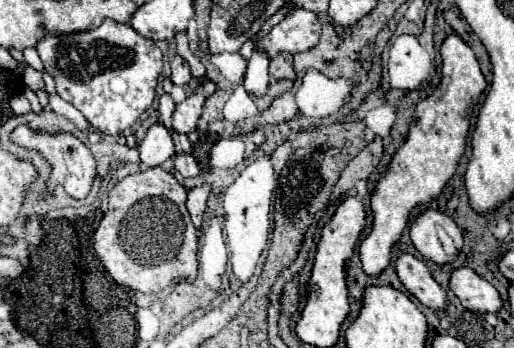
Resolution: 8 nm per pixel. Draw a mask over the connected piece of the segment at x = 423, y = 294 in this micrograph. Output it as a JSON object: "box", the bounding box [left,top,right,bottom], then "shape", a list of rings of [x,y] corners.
{"box":[397,253,449,311],"shape":[[[403,253],[397,259],[397,275],[405,285],[405,289],[421,301],[421,305],[429,309],[439,309],[439,311],[447,309],[449,305],[447,291],[431,277],[423,261],[419,261],[409,253]]]}

